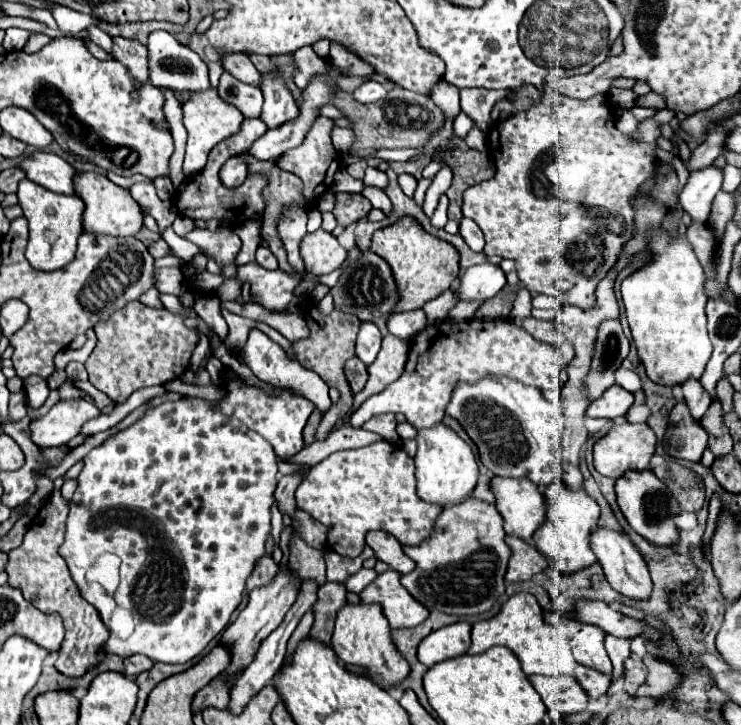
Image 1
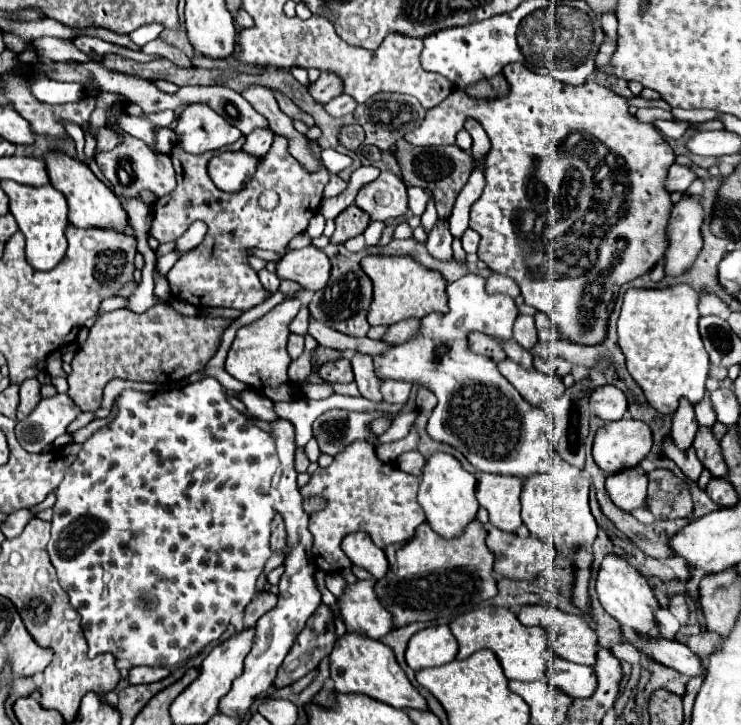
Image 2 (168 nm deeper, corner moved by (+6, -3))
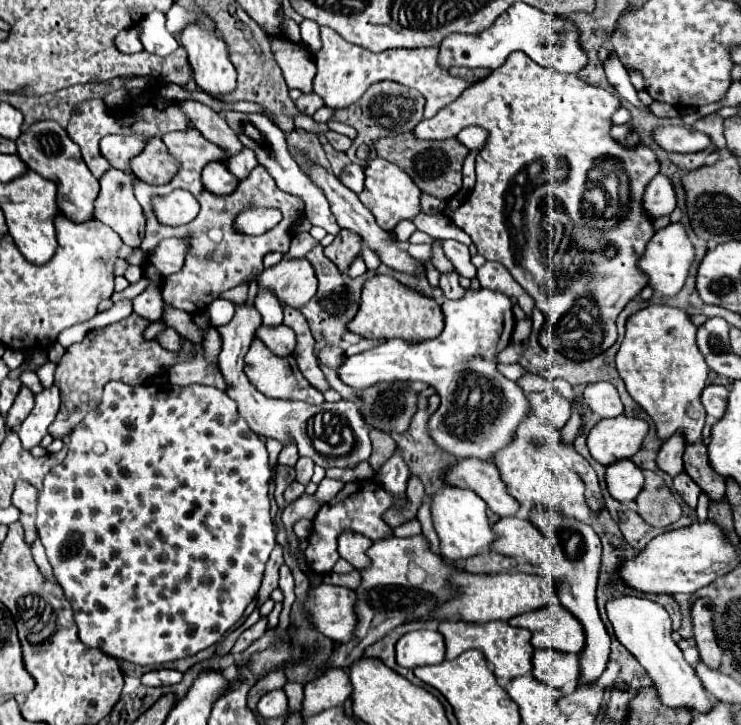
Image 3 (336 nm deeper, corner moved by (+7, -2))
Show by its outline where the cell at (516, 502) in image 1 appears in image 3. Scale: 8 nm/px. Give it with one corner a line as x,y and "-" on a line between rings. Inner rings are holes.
459,460
459,464
455,464
445,476
445,484
471,488
485,500
489,510
499,516
515,516
519,510
519,502
509,494
509,490
505,490
501,474
491,462

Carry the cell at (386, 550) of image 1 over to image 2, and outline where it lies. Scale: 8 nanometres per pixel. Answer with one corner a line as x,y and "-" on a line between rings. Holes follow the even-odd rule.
366,533
346,535
342,539
342,551
352,561
352,565
366,569
374,579
380,579
388,571
384,551
380,547
376,547

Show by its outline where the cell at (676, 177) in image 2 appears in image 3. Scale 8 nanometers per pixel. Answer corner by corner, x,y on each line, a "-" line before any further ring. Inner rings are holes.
657,174
645,190
645,206
643,206
645,212
651,218
667,216
673,212
675,204
677,204
677,194
671,178
665,174

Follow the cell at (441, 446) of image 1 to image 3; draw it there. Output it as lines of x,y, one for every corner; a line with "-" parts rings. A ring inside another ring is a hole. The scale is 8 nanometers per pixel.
443,484
441,490
431,496
431,518
433,518
433,526
441,542
441,554
445,558
467,560
469,556
479,554
479,550
489,548
489,544
495,538
491,532
491,524
487,522
485,508
487,508
485,502
469,488

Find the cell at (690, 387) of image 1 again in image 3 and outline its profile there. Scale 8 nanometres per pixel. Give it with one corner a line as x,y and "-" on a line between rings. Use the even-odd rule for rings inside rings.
673,434
673,438
667,438
661,446
659,456
657,456
659,468
669,472
671,476
683,472
683,450
685,450
683,434

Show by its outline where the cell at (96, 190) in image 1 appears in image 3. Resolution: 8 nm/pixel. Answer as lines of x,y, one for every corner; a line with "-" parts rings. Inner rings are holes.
45,120
33,124
27,132
19,136
17,154
29,166
29,170
35,170
43,178
57,184
57,204
65,218
73,222
93,220
95,200
99,198
99,180
93,178
93,174
85,166
79,146
67,136
67,132
57,122

